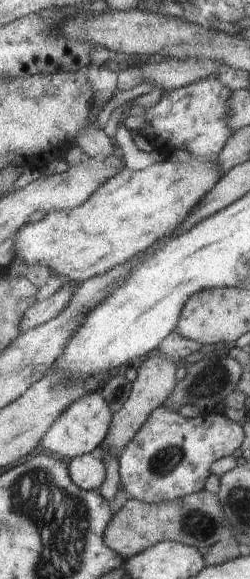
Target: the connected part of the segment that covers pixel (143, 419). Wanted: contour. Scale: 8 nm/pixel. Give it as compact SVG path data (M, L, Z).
M152 353L138 370L137 379L133 382L134 389L130 396L130 401L122 407L122 411L115 413L113 427L109 436L106 438L104 445L100 448L105 453L114 453L120 457L122 450L132 443L138 433L142 431L150 416L165 405L166 400L173 393L174 388L178 386L176 381L176 364L169 362L160 353Z

